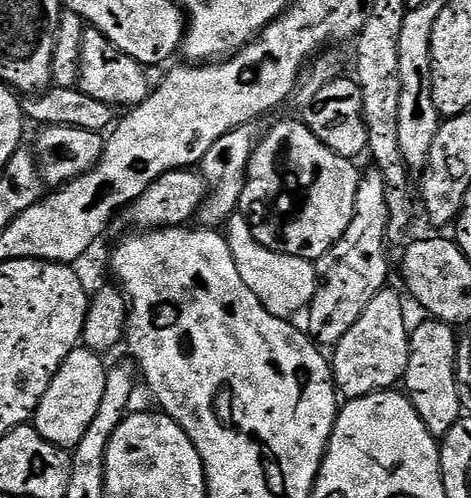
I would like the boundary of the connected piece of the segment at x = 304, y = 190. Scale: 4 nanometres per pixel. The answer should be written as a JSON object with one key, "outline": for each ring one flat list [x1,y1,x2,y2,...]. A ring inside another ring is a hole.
{"outline":[[300,118,285,119,282,123,277,123,269,131,269,136,258,138,257,146,254,147,249,161,249,168,245,174,245,188,241,194,240,214,245,216,250,227,253,228,253,236,255,241,259,241,259,245,263,245,267,249,271,249,280,255,290,255,291,257,303,257,310,261,316,261,323,257,323,253,327,253,327,249,331,249,335,245,335,241,339,241,339,237,343,237,343,233,347,233,347,225,351,225,351,217,355,213,355,193,359,189,359,181,361,175,357,171,358,164,351,159,339,157,331,149,327,149,327,145,323,145,323,141,319,141,319,137,315,137,315,133,311,133,311,129,307,129,307,125]]}

